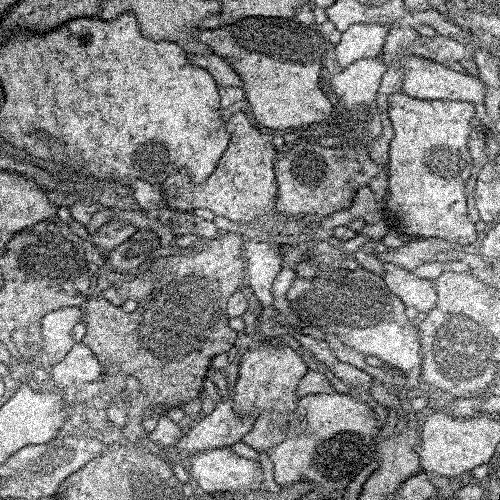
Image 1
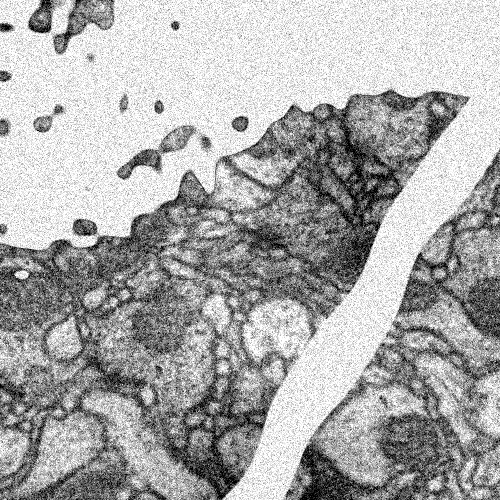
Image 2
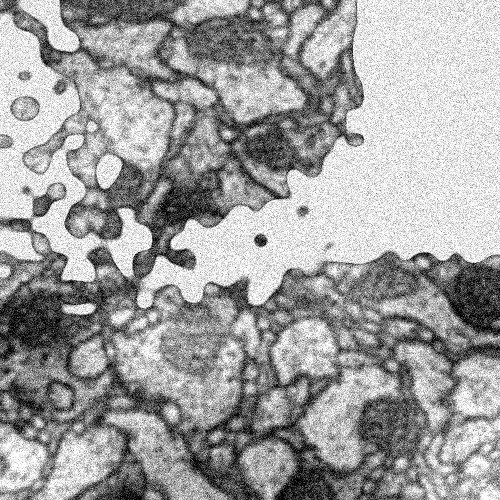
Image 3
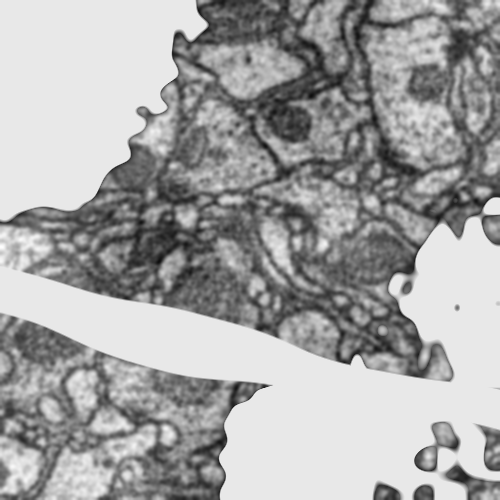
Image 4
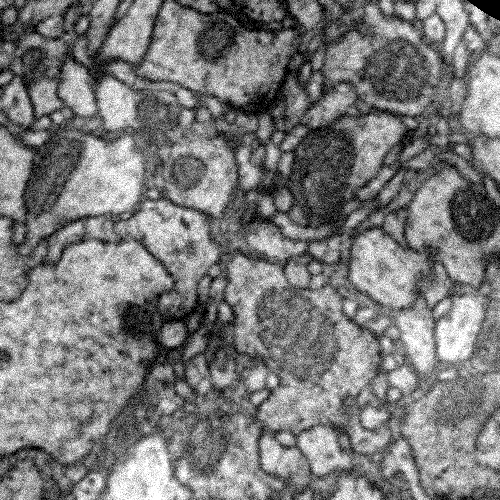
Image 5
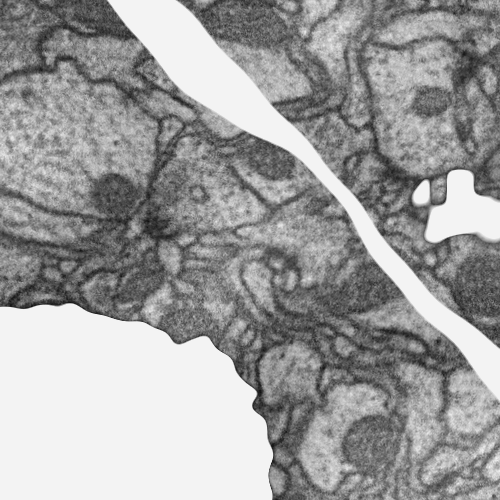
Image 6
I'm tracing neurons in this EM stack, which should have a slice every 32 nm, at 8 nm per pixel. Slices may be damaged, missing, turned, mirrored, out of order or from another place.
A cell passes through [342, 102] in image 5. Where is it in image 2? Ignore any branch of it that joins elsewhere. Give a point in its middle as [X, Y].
[434, 242]

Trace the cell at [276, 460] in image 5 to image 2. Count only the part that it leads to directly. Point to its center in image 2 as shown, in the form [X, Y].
[64, 342]

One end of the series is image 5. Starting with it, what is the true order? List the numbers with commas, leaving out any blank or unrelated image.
5, 1, 4, 6, 3, 2

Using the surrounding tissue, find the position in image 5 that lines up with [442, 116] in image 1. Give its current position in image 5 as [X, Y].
[170, 30]

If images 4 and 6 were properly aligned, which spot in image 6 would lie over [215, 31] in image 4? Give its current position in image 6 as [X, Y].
[231, 27]

